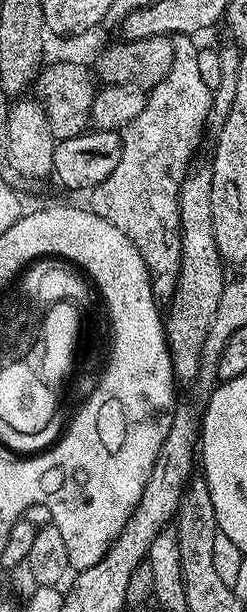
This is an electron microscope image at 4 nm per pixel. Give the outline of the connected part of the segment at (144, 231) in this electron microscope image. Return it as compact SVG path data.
M177 33L171 38L174 63L170 66L170 75L166 75L166 79L148 93L146 107L142 107L141 113L119 130L122 159L118 159L118 167L114 167L111 175L90 193L92 212L106 219L106 223L114 223L114 227L118 227L118 231L138 247L152 280L152 293L160 303L171 302L172 294L176 292L176 280L180 274L180 185L193 168L192 156L204 137L204 128L209 128L212 116L214 91L206 87L198 68L201 46L192 41L195 40L186 33Z

